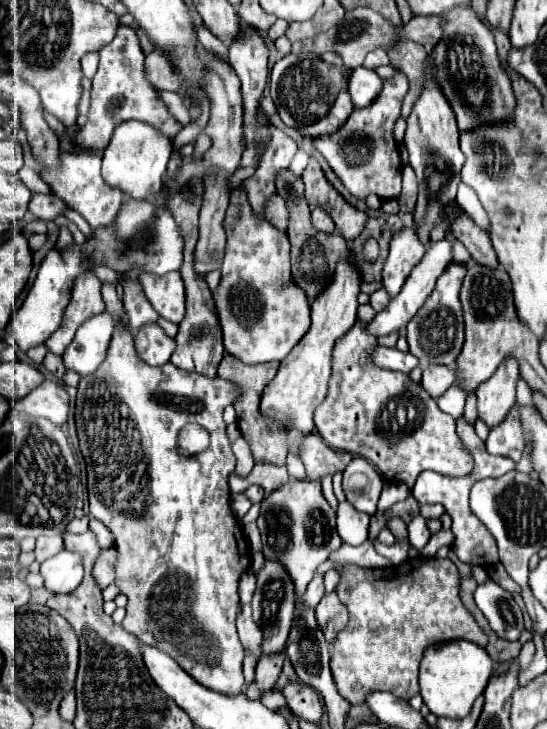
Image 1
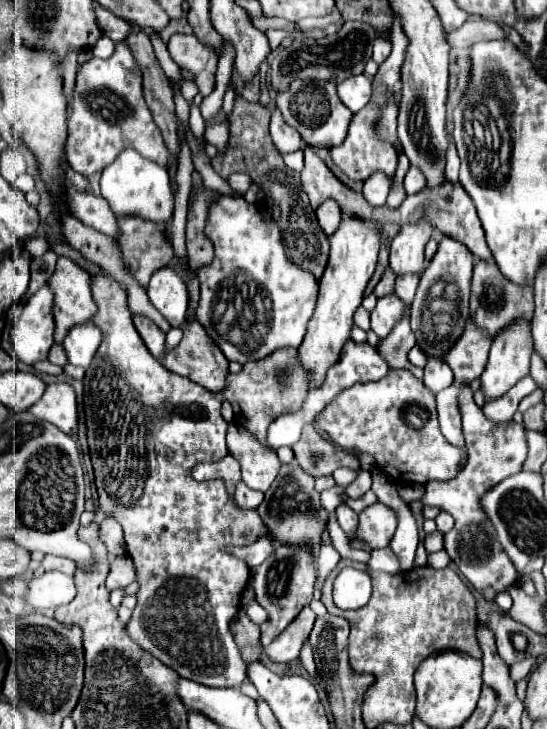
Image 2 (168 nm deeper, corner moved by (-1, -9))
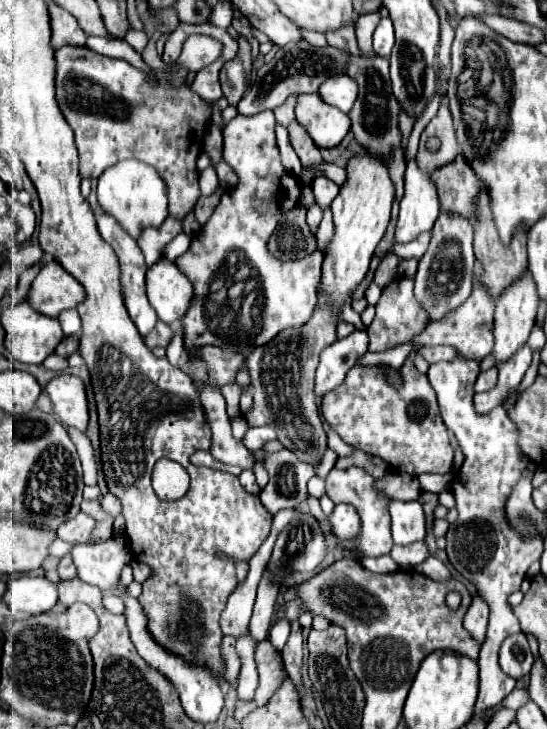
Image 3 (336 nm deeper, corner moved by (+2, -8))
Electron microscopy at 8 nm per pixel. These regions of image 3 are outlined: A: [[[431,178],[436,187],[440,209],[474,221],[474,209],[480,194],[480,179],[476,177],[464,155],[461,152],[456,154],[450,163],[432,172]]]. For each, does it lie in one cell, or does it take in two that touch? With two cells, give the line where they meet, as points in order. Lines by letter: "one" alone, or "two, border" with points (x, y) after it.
A: one

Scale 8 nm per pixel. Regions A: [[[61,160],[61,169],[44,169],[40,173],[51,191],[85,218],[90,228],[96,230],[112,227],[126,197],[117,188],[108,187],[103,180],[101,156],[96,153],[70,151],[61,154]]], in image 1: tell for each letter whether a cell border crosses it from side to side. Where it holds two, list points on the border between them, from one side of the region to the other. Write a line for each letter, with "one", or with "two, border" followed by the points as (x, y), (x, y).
A: one

